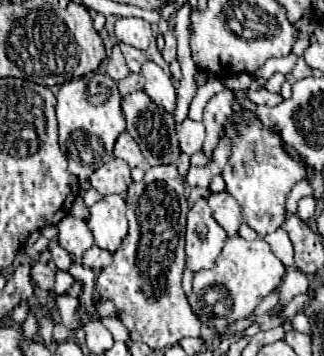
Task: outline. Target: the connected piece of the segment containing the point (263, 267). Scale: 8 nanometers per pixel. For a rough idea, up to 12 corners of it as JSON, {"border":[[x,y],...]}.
{"border":[[231,237],[195,273],[189,305],[221,331],[279,287],[261,237]]}

